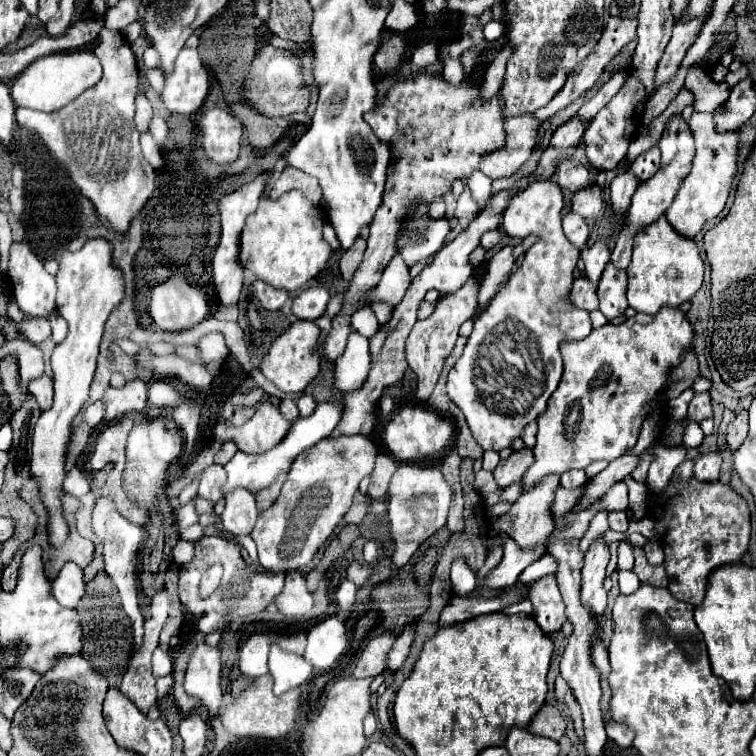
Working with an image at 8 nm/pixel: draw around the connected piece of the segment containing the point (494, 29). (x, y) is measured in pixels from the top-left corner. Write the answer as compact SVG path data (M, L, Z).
M493 21L493 23L489 23L489 25L483 29L485 39L487 39L487 41L495 41L495 39L499 39L499 37L503 35L503 29L505 29L505 27L501 27L501 21Z

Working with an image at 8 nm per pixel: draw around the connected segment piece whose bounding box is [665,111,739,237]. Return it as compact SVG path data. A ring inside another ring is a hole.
M693 113L689 119L689 127L695 135L695 157L693 157L693 167L691 173L685 177L681 183L681 189L673 201L673 205L665 211L667 221L675 227L685 237L695 237L703 225L711 219L715 219L727 201L727 195L731 191L733 175L737 171L737 145L739 139L735 133L729 135L715 135L713 131L713 113Z

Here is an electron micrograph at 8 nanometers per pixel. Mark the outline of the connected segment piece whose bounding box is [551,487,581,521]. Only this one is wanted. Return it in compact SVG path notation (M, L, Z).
M557 487L555 499L551 505L553 521L559 521L567 511L573 509L573 503L577 503L577 495L581 495L581 491L565 491L563 487Z

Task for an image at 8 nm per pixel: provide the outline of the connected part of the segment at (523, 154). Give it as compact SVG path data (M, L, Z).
M533 115L505 119L505 147L481 155L479 169L491 179L513 175L529 159L539 127Z

